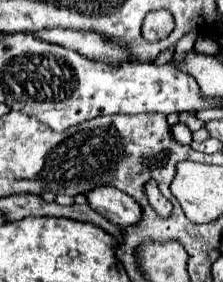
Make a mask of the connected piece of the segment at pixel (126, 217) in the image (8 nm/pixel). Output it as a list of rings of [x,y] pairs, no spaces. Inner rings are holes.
[[[100,186],[86,192],[86,200],[92,210],[96,210],[98,214],[102,214],[104,218],[118,226],[136,224],[142,216],[138,202],[112,186]]]

